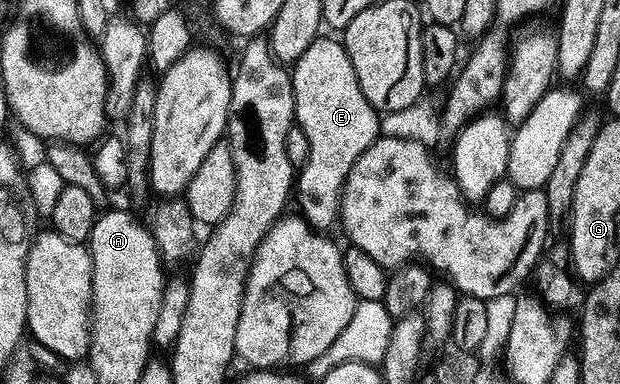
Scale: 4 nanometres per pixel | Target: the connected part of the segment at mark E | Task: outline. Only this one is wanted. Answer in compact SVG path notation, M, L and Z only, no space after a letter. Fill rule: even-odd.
M317 38L308 47L307 53L292 68L294 82L294 115L297 127L310 143L310 159L301 169L296 180L296 200L302 203L301 215L310 223L311 228L326 234L329 228L338 228L342 214L342 192L346 180L352 174L356 162L380 136L380 114L364 98L360 81L356 76L354 61L349 58L342 42Z

